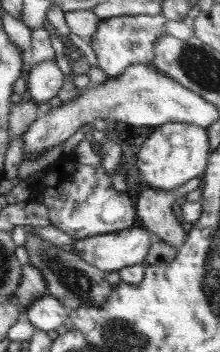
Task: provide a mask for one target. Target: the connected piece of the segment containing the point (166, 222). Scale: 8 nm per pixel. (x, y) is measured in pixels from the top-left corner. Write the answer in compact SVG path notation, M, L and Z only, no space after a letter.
M193 177L181 184L179 188L159 190L140 182L139 193L135 200L136 224L147 232L153 233L159 242L177 249L185 244L187 231L177 222L171 206L177 200L184 199L187 192L201 187L201 177Z

